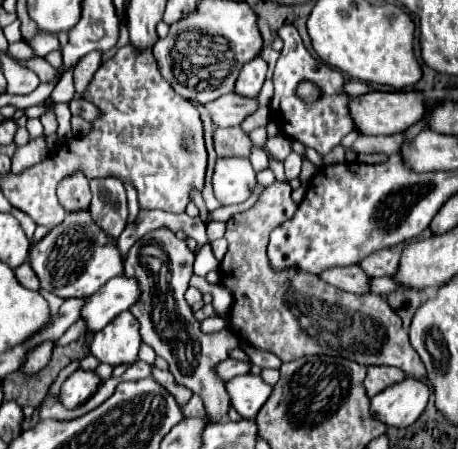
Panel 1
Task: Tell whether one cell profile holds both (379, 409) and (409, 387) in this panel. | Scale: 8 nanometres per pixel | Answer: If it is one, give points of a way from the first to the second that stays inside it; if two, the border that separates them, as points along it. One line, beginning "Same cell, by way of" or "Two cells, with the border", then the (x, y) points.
Same cell, by way of (383, 402)

